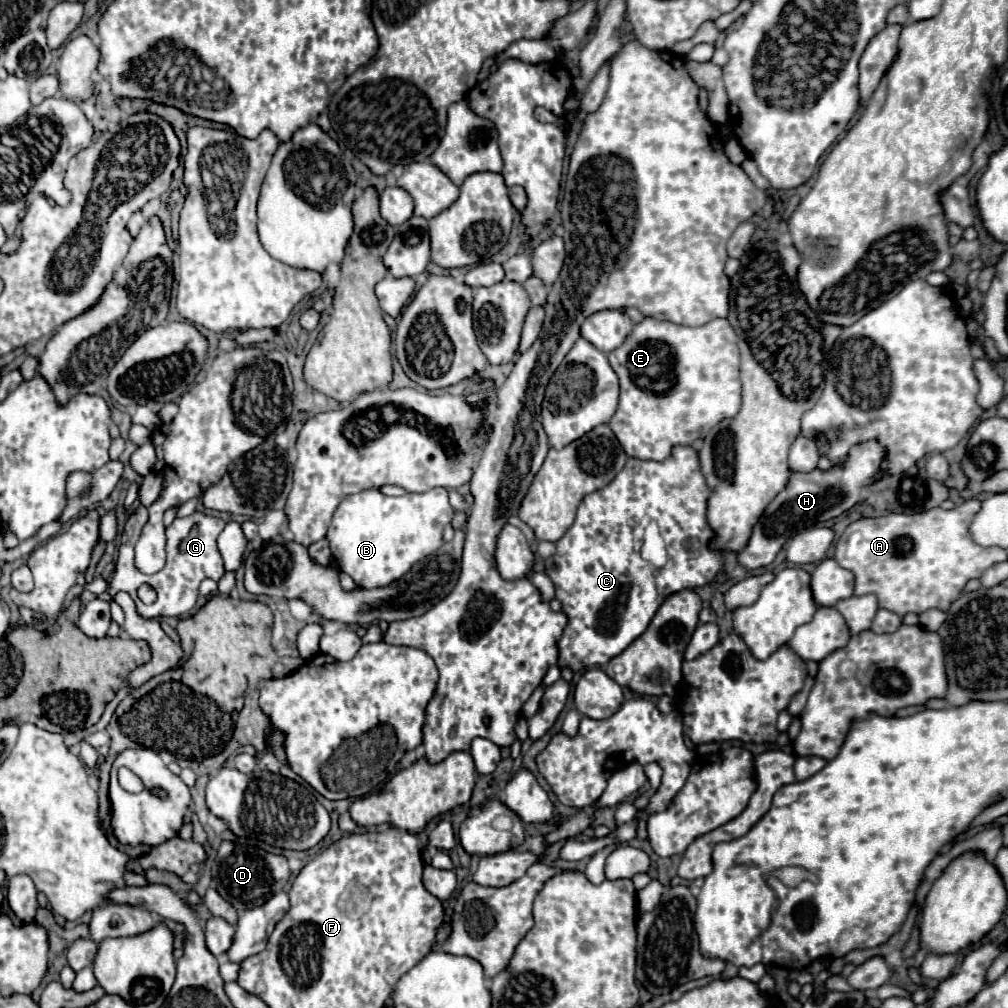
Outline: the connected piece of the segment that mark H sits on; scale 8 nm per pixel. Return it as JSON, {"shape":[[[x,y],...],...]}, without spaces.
{"shape":[[[867,441],[863,445],[855,445],[849,453],[847,463],[843,465],[833,465],[829,471],[815,469],[811,473],[793,473],[789,477],[787,487],[769,503],[769,507],[755,523],[749,543],[737,553],[737,565],[747,571],[767,567],[769,563],[773,563],[783,543],[795,533],[811,529],[821,521],[835,519],[847,509],[851,509],[859,501],[861,487],[867,487],[879,477],[883,477],[883,471],[879,469],[883,455],[885,449],[877,441]]]}

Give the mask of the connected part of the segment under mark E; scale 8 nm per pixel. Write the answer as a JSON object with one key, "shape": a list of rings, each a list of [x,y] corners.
{"shape":[[[645,317],[633,327],[623,345],[607,355],[607,359],[621,385],[619,407],[609,421],[609,427],[629,457],[663,461],[671,455],[675,445],[691,445],[695,439],[705,437],[719,421],[739,413],[739,349],[735,331],[727,319],[715,319],[701,327],[685,327]]]}

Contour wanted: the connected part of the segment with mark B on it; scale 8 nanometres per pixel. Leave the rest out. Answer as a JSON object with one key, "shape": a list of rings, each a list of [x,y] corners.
{"shape":[[[445,487],[401,497],[389,497],[377,489],[359,491],[341,501],[327,531],[333,561],[353,577],[357,587],[375,589],[389,585],[443,545],[443,529],[451,523],[453,513]]]}

